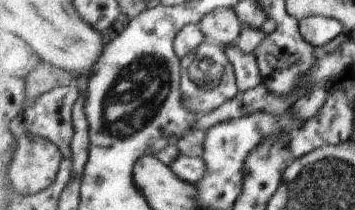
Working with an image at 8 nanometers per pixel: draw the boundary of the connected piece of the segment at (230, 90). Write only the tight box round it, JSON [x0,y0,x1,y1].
[182,39,239,112]

